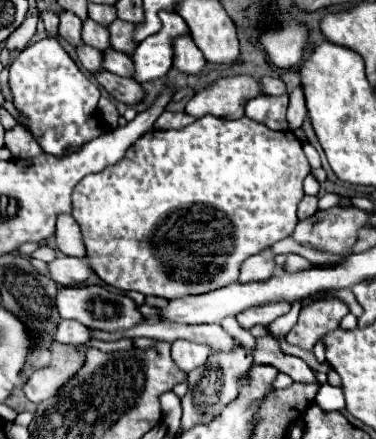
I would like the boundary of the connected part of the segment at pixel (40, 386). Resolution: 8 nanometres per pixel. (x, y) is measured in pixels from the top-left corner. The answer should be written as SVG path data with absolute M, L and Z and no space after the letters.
M60 343L52 345L50 365L32 373L28 383L24 385L24 395L32 403L40 403L58 393L58 389L82 367L84 351L78 347L64 349Z

